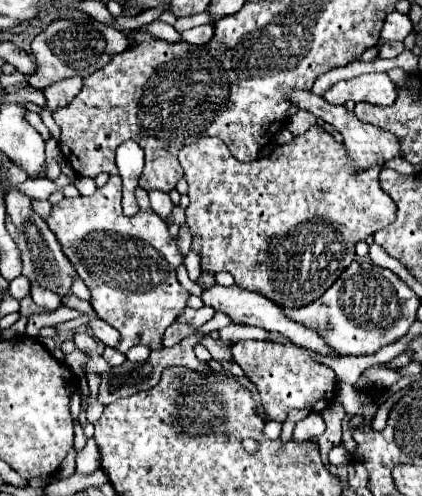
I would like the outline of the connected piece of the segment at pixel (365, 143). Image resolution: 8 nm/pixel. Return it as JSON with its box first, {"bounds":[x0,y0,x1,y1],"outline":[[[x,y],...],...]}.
{"bounds":[287,90,399,172],"outline":[[[287,90],[287,100],[291,104],[295,104],[299,110],[307,110],[311,112],[315,118],[323,118],[323,122],[335,126],[341,134],[343,134],[343,142],[353,158],[353,166],[355,166],[355,172],[363,170],[363,168],[369,168],[373,166],[375,162],[387,162],[387,160],[393,160],[399,154],[399,142],[395,142],[395,136],[393,134],[387,134],[385,130],[379,130],[377,126],[369,126],[365,122],[359,122],[359,118],[355,118],[353,112],[349,112],[345,106],[331,106],[329,102],[325,102],[321,96],[315,96],[307,90]]]}

